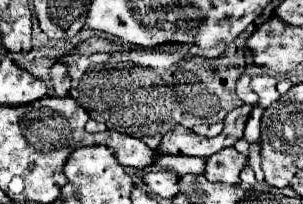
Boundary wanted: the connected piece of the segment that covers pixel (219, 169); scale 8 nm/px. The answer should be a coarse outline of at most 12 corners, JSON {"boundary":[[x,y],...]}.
{"boundary":[[225,148],[207,158],[209,182],[239,184],[247,164],[235,148]]}

